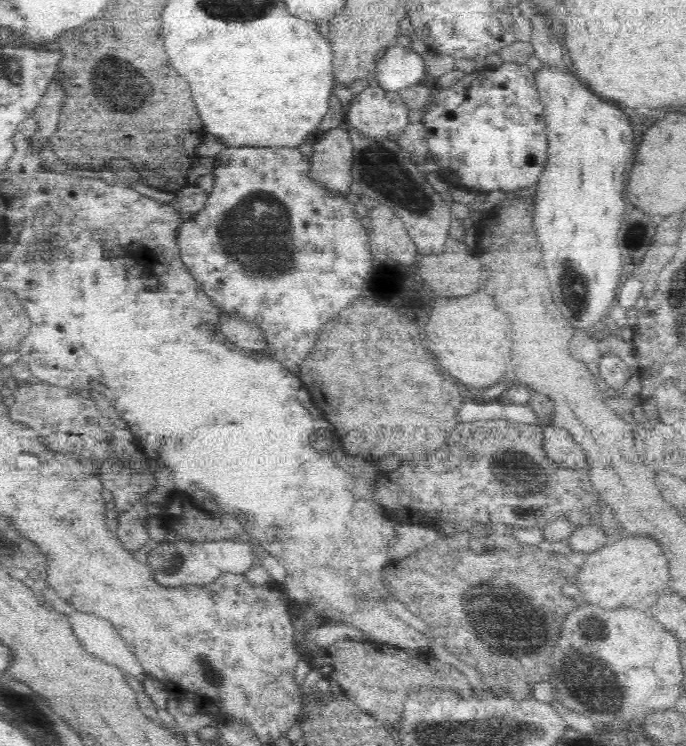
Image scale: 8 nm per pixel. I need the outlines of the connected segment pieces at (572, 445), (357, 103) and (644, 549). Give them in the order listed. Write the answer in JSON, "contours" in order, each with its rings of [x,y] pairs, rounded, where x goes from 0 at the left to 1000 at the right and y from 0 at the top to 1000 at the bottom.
{"contours":[[[[792,570],[792,603],[809,619],[822,622],[822,627],[857,629],[859,618],[851,602],[843,597],[831,579],[803,570]]],[[[547,97],[536,102],[536,117],[526,125],[515,127],[506,143],[503,169],[522,173],[536,185],[570,185],[596,165],[595,150],[598,145],[592,139],[589,129],[583,123],[566,123],[557,118],[547,106]]],[[[910,716],[895,728],[886,728],[857,743],[840,767],[832,791],[845,808],[867,810],[886,818],[939,814],[939,803],[948,795],[971,791],[975,764],[974,748],[953,724]]]]}

